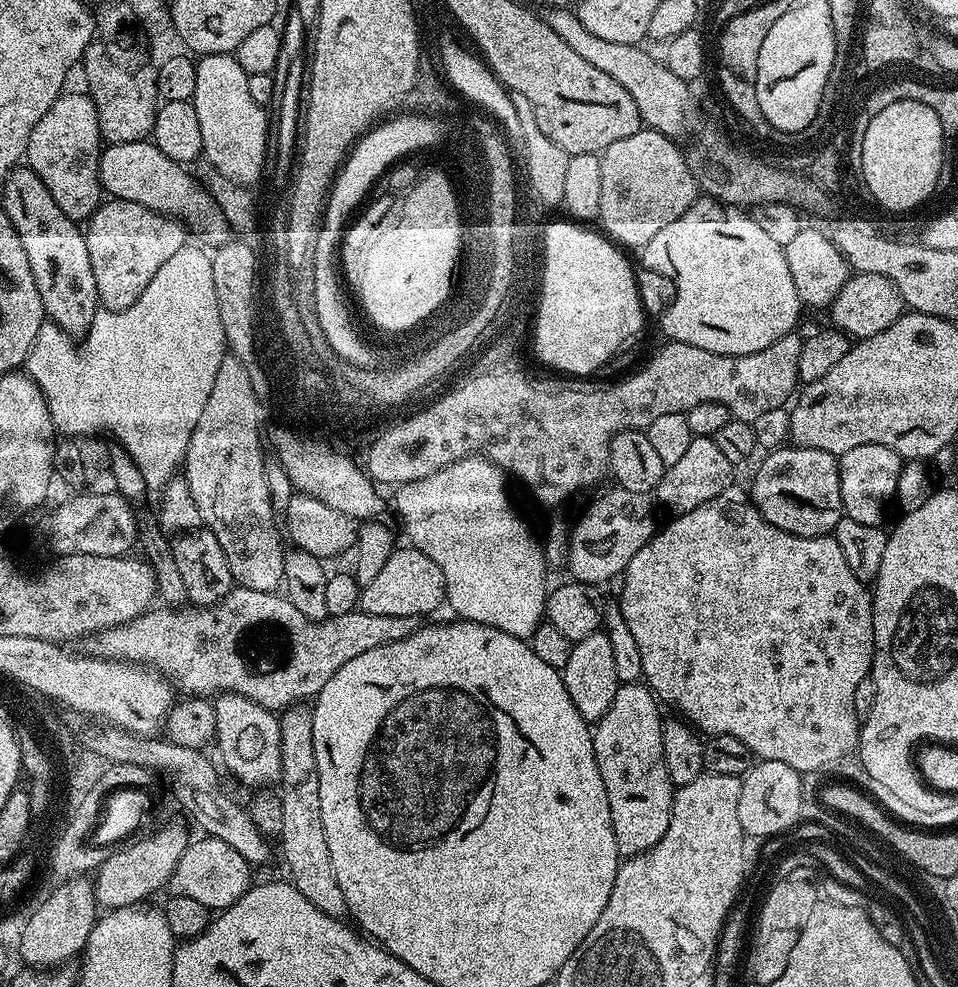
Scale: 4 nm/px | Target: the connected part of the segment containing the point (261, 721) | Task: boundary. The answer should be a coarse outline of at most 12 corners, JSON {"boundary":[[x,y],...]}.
{"boundary":[[236,693],[213,699],[216,747],[248,786],[277,783],[279,717]]}

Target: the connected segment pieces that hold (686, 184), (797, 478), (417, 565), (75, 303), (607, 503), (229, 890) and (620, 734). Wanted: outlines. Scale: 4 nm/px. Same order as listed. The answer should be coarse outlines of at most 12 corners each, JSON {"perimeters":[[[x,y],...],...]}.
{"perimeters":[[[641,130],[599,153],[599,223],[644,244],[698,199],[677,141]],[[781,446],[750,487],[762,518],[795,536],[835,533],[837,457]],[[392,551],[359,611],[423,618],[445,600],[426,554]],[[13,168],[2,210],[45,317],[87,336],[98,311],[81,225]],[[612,486],[571,525],[567,571],[617,579],[656,535],[653,497]],[[209,835],[189,843],[167,887],[209,910],[238,902],[254,868]],[[624,682],[591,729],[621,857],[670,826],[661,705]]]}

